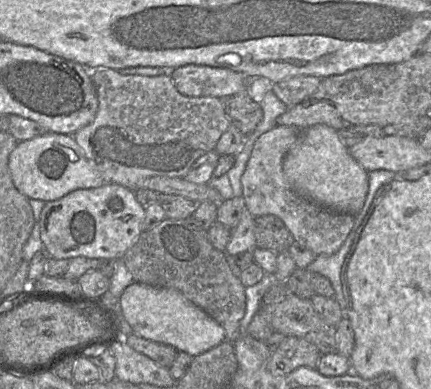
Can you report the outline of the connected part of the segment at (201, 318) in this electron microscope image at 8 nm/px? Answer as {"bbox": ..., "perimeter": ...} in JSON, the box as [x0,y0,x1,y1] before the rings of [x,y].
{"bbox":[120,281,226,356],"perimeter":[[[134,281],[120,297],[122,315],[137,335],[173,346],[192,356],[199,355],[226,340],[224,328],[180,291]]]}

